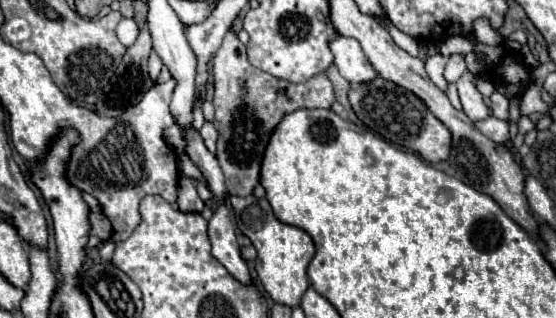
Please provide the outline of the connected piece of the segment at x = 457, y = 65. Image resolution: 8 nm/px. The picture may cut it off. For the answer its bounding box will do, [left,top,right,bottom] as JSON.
[444,53,466,81]

